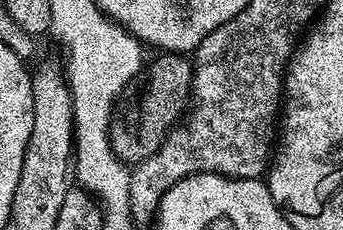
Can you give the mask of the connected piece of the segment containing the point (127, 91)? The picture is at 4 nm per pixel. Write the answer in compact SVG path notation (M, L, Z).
M162 53L159 56L159 59L154 59L151 63L149 60L138 72L138 76L122 90L110 120L110 148L114 150L116 157L127 165L143 163L148 157L152 157L152 153L156 153L160 149L166 136L183 118L192 99L194 68L191 60L182 53Z

